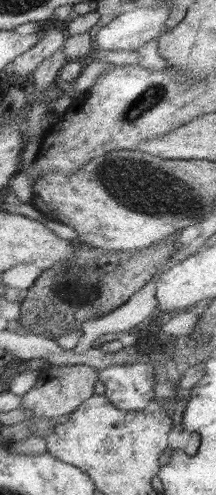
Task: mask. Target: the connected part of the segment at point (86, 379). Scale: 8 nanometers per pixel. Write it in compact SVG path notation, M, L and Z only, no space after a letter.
M76 364L73 366L46 366L43 365L41 376L34 387L24 397L20 408L32 411L31 421L36 426L36 436L46 439L54 429L48 421L50 417L72 413L82 402L90 399L94 393L94 385L99 380L99 372L87 365Z

